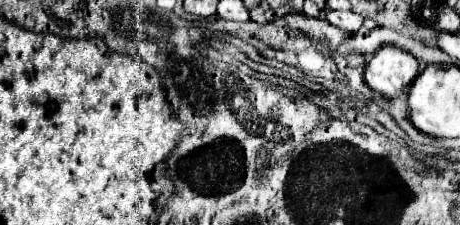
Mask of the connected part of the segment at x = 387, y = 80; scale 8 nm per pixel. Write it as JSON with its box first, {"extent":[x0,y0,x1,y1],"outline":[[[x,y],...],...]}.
{"extent":[364,45,420,99],"outline":[[[384,45],[368,61],[364,79],[372,91],[388,99],[394,99],[408,89],[408,85],[414,81],[418,71],[420,65],[414,59],[414,55],[392,45]]]}

